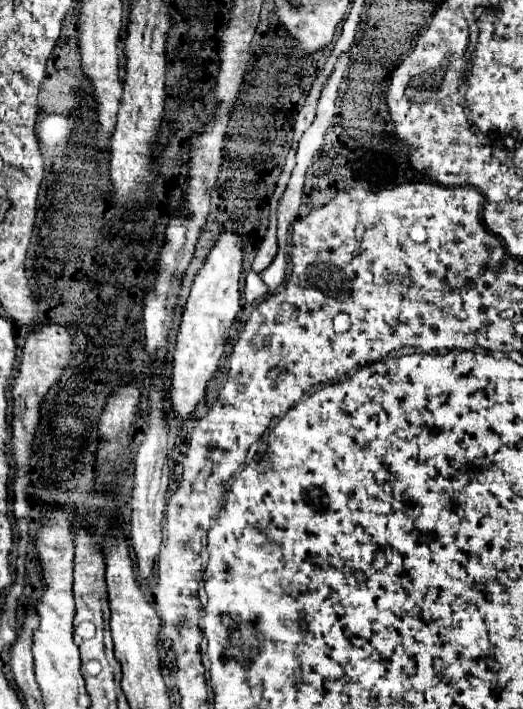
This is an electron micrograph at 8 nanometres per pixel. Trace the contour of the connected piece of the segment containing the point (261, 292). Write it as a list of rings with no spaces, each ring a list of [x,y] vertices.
[[[248,272],[246,274],[246,282],[244,282],[244,298],[246,298],[246,302],[258,302],[258,300],[262,300],[266,294],[268,294],[268,288],[266,288],[266,284],[262,282],[262,278],[256,274],[256,272]]]

